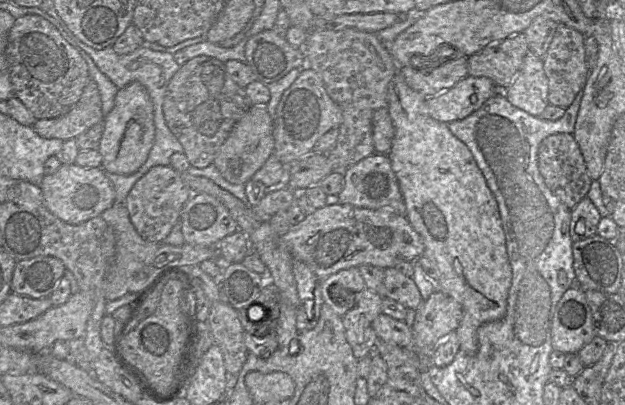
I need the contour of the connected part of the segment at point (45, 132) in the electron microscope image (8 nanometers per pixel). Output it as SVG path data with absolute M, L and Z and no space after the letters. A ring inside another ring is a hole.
M89 80L79 101L67 114L53 119L36 120L32 127L42 138L66 141L87 133L88 129L103 122L103 119L97 84Z

